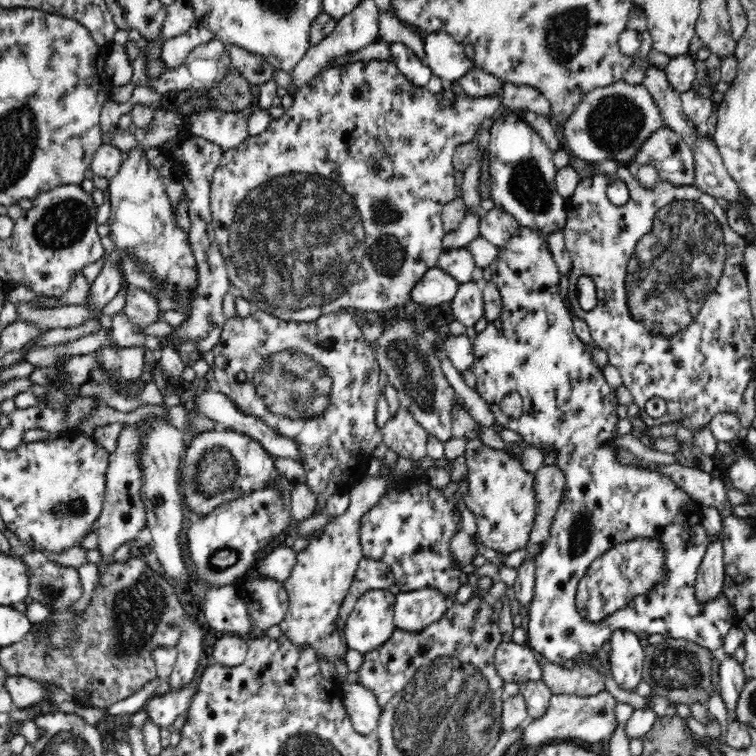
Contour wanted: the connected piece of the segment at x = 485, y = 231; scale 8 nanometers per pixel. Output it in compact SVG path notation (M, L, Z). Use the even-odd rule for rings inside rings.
M496 206L480 220L480 234L496 247L505 246L519 228L519 222L510 213Z

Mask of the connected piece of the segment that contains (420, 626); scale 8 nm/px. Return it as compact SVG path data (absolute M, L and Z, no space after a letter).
M434 589L400 592L395 601L394 624L399 630L416 634L440 620L448 609L446 597Z

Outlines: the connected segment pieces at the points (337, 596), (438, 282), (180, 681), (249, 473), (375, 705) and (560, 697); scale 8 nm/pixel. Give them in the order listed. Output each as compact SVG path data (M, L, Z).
M400 457L388 474L380 477L365 477L353 487L352 503L347 512L333 524L328 523L324 535L316 539L307 549L297 552L296 565L285 581L285 588L289 595L289 608L279 627L281 634L300 650L302 647L308 650L309 647L315 652L316 658L334 665L338 660L345 658L348 645L344 629L338 627L338 612L354 581L358 563L364 555L359 537L362 516L388 493L391 481L405 477L410 469L416 466L418 463Z
M439 266L428 270L425 276L412 289L410 298L428 307L452 301L458 292L461 282L458 282L448 272Z
M186 616L186 620L182 622L182 638L176 646L178 658L173 671L166 679L169 688L174 692L186 688L196 676L198 658L202 650L202 634L198 622L192 623Z
M219 427L188 437L187 445L178 466L178 489L183 506L193 519L210 515L221 504L267 489L276 491L282 499L287 496L286 482L274 467L269 452L252 437Z
M342 683L343 704L346 705L353 728L362 735L376 733L382 707L374 692L360 683Z
M607 691L588 697L578 695L554 694L551 696L546 712L533 720L529 719L524 726L524 733L520 742L522 752L539 748L551 743L568 742L568 738L578 738L586 742L600 742L606 738L609 740L616 729L616 717L614 717L615 698Z

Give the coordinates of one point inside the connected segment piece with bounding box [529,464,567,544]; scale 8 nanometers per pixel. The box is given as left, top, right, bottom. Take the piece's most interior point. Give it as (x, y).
(551, 482)

